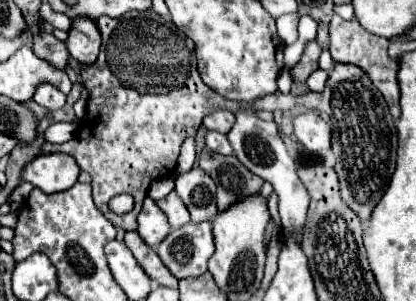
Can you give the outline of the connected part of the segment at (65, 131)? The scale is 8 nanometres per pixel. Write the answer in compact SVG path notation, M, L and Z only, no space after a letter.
M72 122L54 123L45 131L45 139L54 144L65 143L74 137L77 129L78 125L75 126Z

